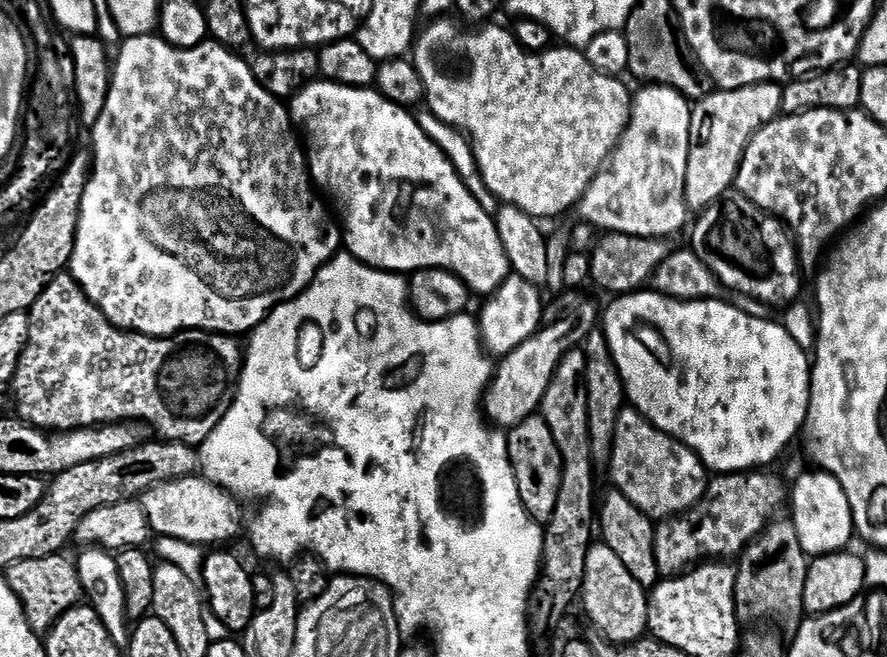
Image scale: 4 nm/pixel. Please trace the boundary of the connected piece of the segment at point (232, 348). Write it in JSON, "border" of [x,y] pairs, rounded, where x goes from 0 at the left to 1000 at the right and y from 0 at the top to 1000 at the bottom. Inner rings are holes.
{"border":[[[69,417],[59,423],[56,435],[47,441],[43,460],[38,460],[38,466],[32,475],[32,489],[34,508],[25,545],[20,551],[20,563],[14,577],[11,597],[15,597],[12,601],[16,604],[16,615],[23,619],[21,638],[41,653],[81,658],[88,651],[106,651],[108,647],[139,645],[159,639],[180,662],[177,665],[182,671],[224,679],[232,667],[237,667],[239,656],[253,641],[253,633],[266,606],[271,563],[275,559],[275,536],[269,516],[249,511],[247,505],[203,505],[200,511],[157,511],[153,505],[143,507],[138,499],[129,498],[115,478],[115,472],[110,472],[101,461],[80,417]]]}

